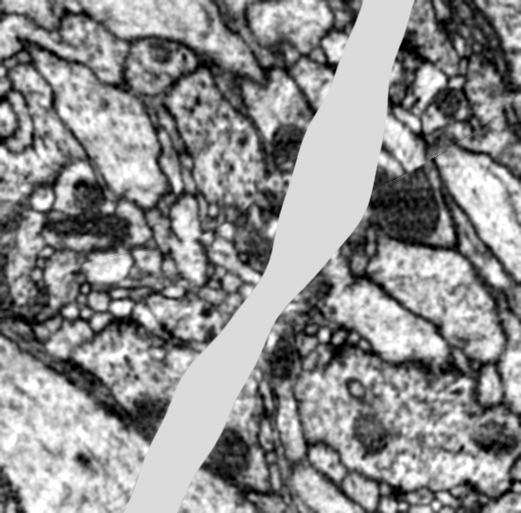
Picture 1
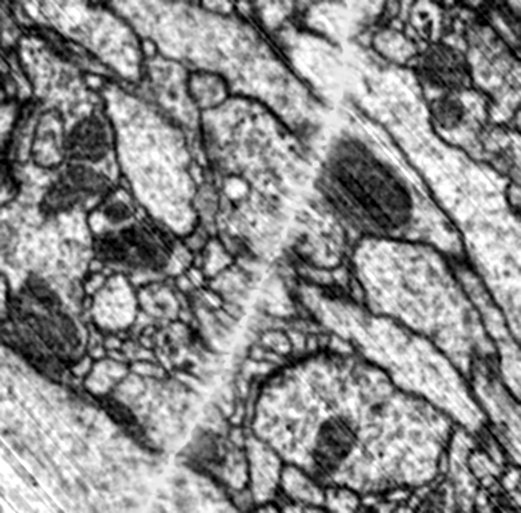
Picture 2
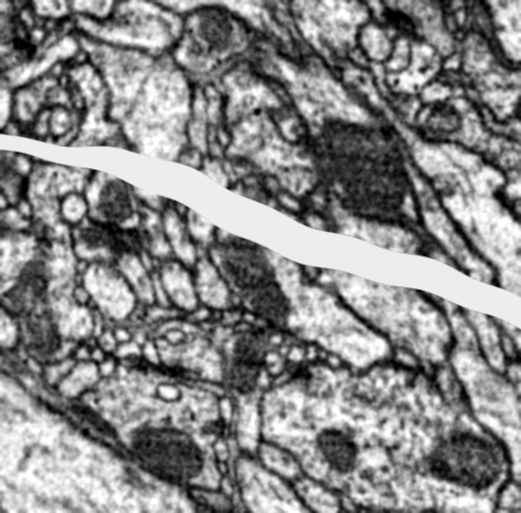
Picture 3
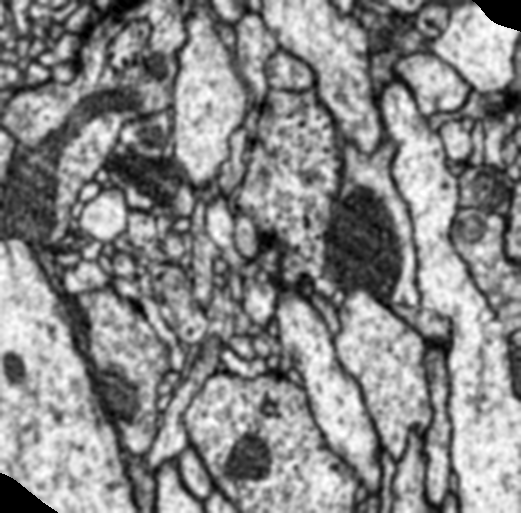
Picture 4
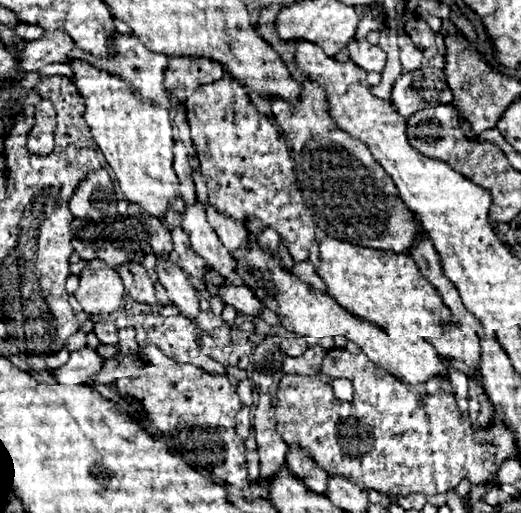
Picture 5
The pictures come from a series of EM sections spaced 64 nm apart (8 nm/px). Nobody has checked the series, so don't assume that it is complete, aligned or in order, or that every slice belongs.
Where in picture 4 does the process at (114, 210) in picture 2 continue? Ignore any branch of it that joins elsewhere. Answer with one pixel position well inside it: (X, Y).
(148, 138)

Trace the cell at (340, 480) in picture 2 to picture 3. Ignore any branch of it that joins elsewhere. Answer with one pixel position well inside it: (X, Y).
(385, 440)

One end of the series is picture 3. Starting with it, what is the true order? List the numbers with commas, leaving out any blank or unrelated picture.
3, 1, 5, 4, 2

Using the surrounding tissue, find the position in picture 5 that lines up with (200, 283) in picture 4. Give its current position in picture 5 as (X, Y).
(190, 317)

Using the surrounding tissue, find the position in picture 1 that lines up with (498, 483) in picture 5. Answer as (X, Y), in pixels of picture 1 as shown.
(500, 479)

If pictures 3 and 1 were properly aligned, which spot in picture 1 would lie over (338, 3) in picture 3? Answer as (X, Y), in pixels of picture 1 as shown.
(296, 5)

